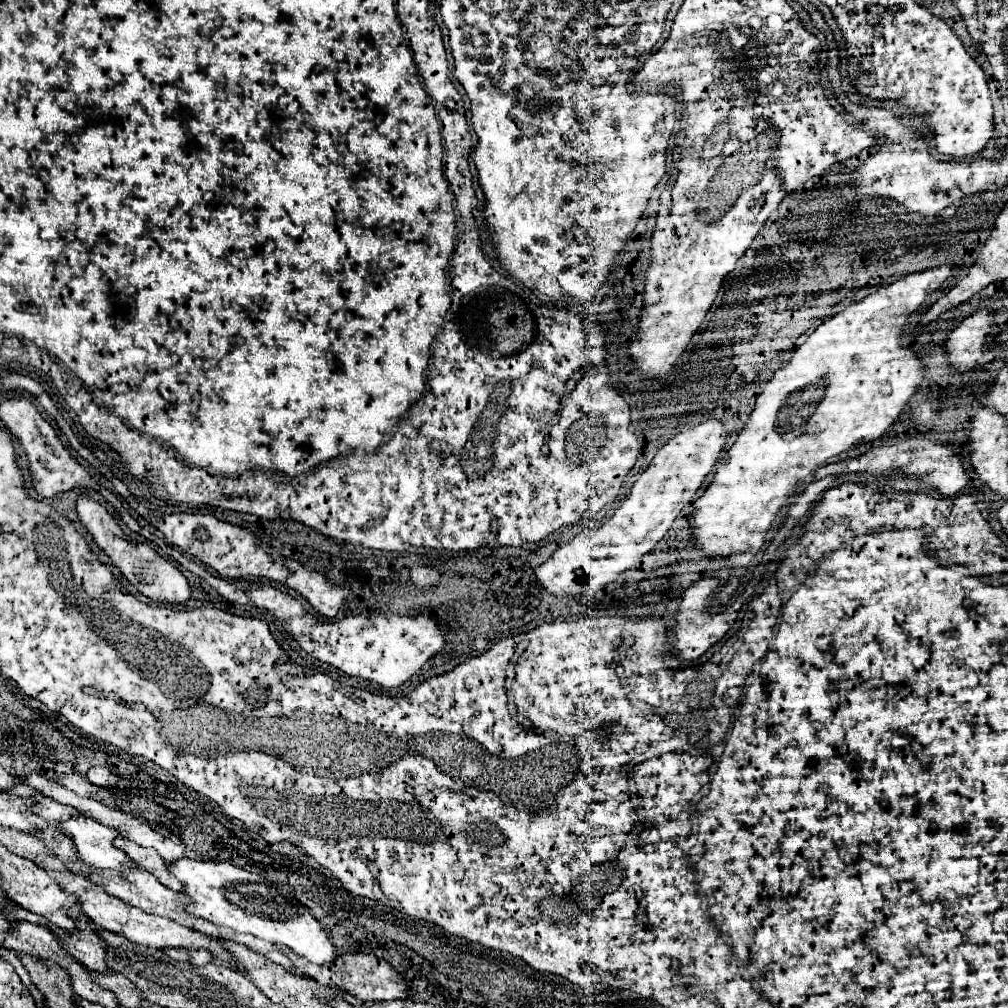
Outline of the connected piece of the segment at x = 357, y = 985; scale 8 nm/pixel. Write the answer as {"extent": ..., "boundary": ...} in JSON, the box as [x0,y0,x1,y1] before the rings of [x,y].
{"extent":[275,943,411,1001],"boundary":[[[275,943],[275,947],[285,953],[293,967],[297,969],[297,973],[311,977],[315,981],[319,981],[321,985],[329,985],[329,987],[339,987],[347,993],[351,993],[353,997],[361,999],[361,1001],[391,1001],[391,999],[409,999],[411,997],[411,987],[409,983],[401,977],[401,973],[391,967],[385,959],[377,959],[371,953],[361,953],[361,951],[347,951],[347,953],[339,953],[331,963],[325,965],[313,965],[309,961],[305,961],[303,957],[299,957],[297,953],[293,953],[289,947]]]}

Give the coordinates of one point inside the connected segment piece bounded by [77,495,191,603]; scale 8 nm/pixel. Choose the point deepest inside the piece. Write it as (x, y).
(156, 578)

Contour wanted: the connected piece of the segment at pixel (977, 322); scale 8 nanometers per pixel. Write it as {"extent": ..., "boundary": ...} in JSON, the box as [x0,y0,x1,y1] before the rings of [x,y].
{"extent":[945,309,1001,373],"boundary":[[[987,309],[977,311],[975,315],[963,319],[959,327],[947,337],[945,341],[945,353],[949,357],[947,365],[955,373],[973,371],[1001,357],[1001,347],[985,343],[993,317],[995,315],[987,313]]]}

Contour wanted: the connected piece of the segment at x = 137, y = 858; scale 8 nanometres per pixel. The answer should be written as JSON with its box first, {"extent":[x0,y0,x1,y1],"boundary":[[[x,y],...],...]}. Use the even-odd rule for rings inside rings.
{"extent":[113,835,181,891],"boundary":[[[121,835],[113,839],[113,845],[119,851],[123,851],[127,857],[131,857],[139,867],[143,867],[145,871],[149,871],[151,875],[155,875],[155,879],[159,883],[163,883],[165,887],[169,887],[173,891],[181,891],[181,883],[177,883],[177,879],[173,879],[173,875],[169,875],[167,863],[157,855],[157,851],[141,847],[141,845],[133,843],[133,841],[127,841]]]}

